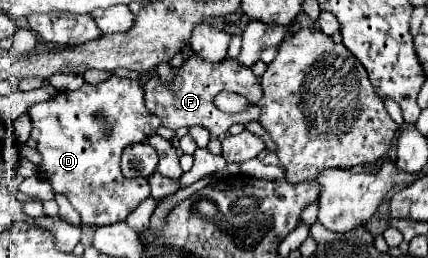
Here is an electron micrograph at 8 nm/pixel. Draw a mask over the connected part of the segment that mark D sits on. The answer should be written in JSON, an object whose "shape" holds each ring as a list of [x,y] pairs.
{"shape":[[[109,76],[99,84],[85,82],[79,90],[57,92],[51,100],[39,102],[31,106],[27,112],[33,122],[31,138],[37,140],[37,150],[43,156],[43,166],[39,168],[39,172],[51,182],[55,192],[63,192],[69,198],[69,202],[79,212],[85,224],[105,226],[105,224],[121,222],[137,208],[139,202],[143,202],[149,196],[147,180],[143,178],[127,180],[119,170],[123,150],[131,144],[147,142],[147,138],[155,134],[157,128],[161,126],[161,120],[145,108],[143,84],[139,80]]]}

